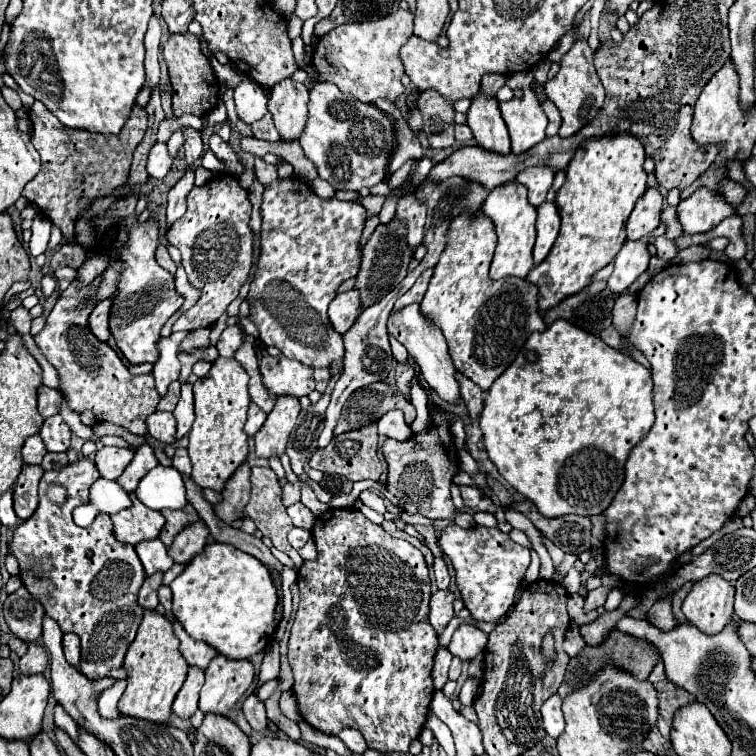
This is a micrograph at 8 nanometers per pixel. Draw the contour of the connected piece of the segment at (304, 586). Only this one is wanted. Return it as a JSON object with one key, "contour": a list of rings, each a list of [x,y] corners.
{"contour":[[[328,509],[316,519],[316,525],[312,529],[314,541],[318,547],[318,559],[316,561],[306,561],[300,571],[298,571],[298,585],[300,585],[300,605],[296,611],[296,619],[290,629],[290,641],[288,641],[288,659],[290,667],[294,673],[294,685],[292,693],[296,695],[298,701],[298,711],[302,719],[312,725],[314,729],[326,733],[326,735],[338,735],[342,729],[352,727],[360,731],[368,743],[368,747],[388,753],[388,751],[408,751],[408,745],[420,735],[422,725],[428,715],[428,707],[432,701],[434,685],[432,685],[432,663],[434,663],[434,653],[438,647],[438,635],[428,623],[428,601],[430,601],[430,577],[428,577],[428,565],[424,561],[424,555],[410,545],[408,541],[394,539],[388,535],[380,525],[374,525],[368,521],[358,509]]]}

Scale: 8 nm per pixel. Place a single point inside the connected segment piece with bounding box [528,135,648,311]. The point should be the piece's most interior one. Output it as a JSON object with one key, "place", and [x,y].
{"place":[604,180]}

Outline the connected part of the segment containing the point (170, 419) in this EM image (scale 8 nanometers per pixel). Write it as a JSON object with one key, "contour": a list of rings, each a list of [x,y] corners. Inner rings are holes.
{"contour":[[[156,411],[146,419],[148,435],[162,441],[162,443],[174,443],[174,433],[176,433],[176,421],[172,413],[162,413]]]}

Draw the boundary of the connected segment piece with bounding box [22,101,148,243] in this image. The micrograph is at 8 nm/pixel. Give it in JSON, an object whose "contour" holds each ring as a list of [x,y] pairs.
{"contour":[[[34,101],[30,113],[32,123],[32,145],[42,157],[42,167],[38,175],[24,187],[24,197],[40,209],[44,217],[56,225],[66,243],[74,243],[74,221],[82,209],[88,209],[92,201],[112,195],[112,191],[128,181],[132,153],[146,133],[146,111],[134,107],[124,129],[118,135],[88,133],[80,129],[68,129],[52,117],[52,113],[40,103]]]}

